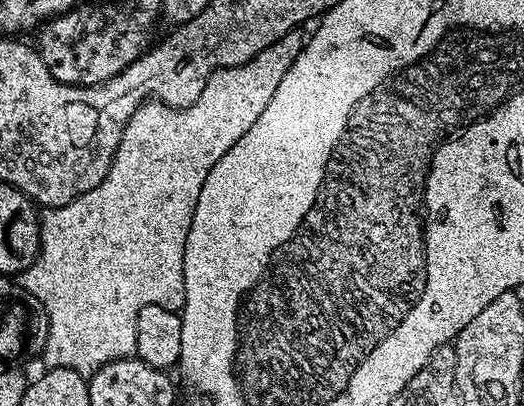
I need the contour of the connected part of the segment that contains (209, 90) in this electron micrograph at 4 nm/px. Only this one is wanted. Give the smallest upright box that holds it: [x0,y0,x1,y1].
[21,30,304,372]

